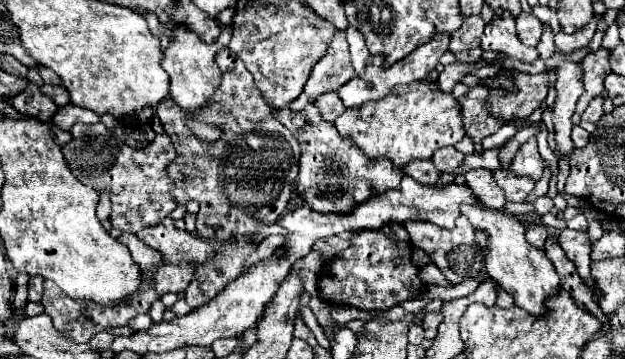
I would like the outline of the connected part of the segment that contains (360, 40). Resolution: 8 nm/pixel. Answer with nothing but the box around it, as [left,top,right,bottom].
[346,26,368,74]

